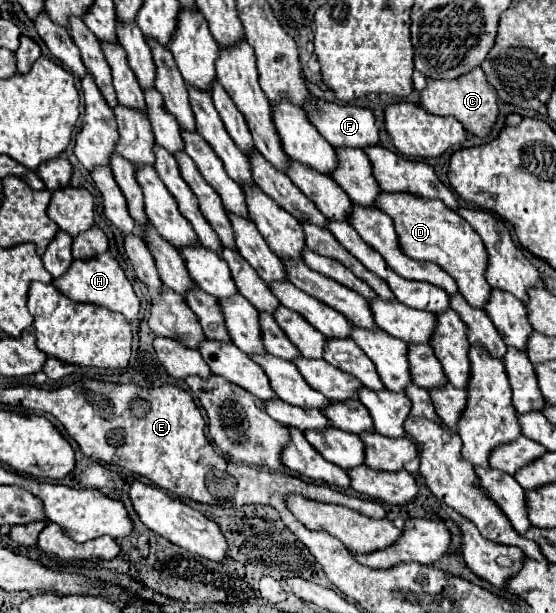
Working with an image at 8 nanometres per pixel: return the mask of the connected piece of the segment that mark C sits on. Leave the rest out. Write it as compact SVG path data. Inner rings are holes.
M473 68L471 72L455 78L455 80L427 80L425 90L421 90L421 106L437 116L453 116L457 118L467 132L475 136L487 136L497 120L497 96L491 90L485 72L481 68Z

